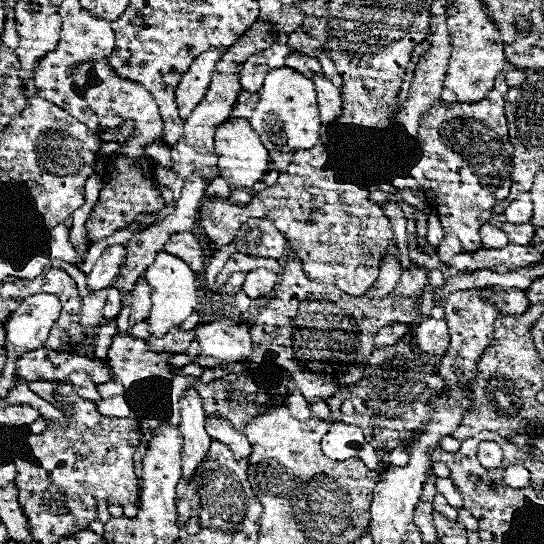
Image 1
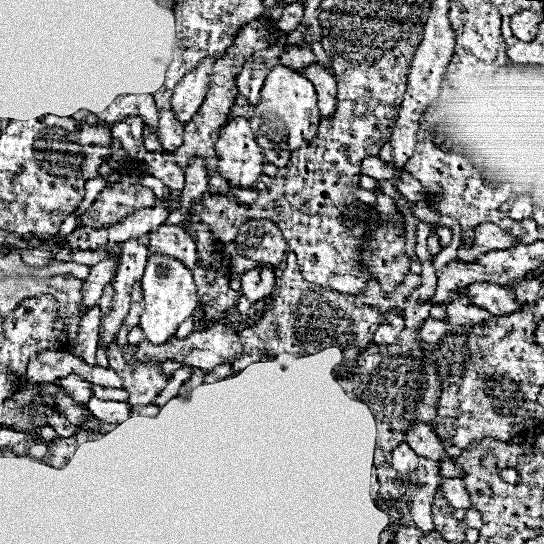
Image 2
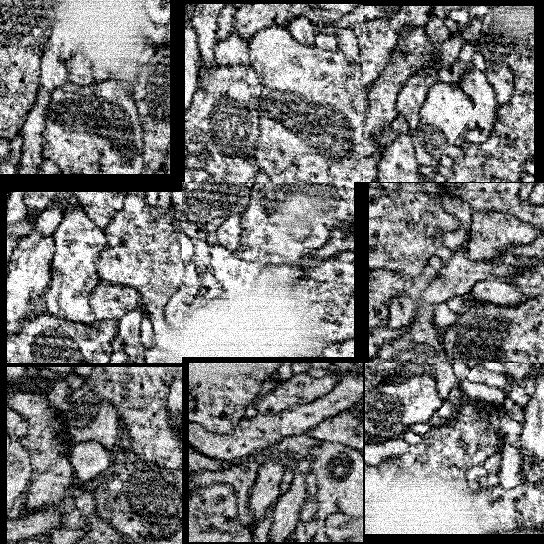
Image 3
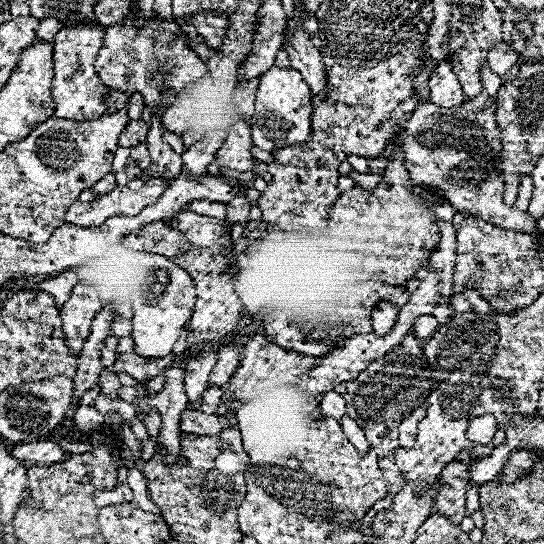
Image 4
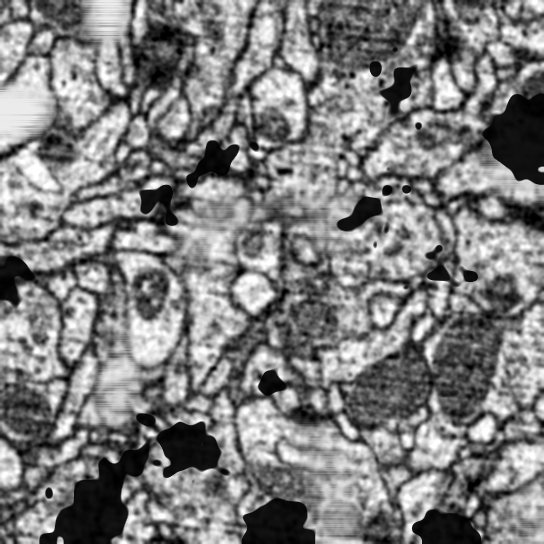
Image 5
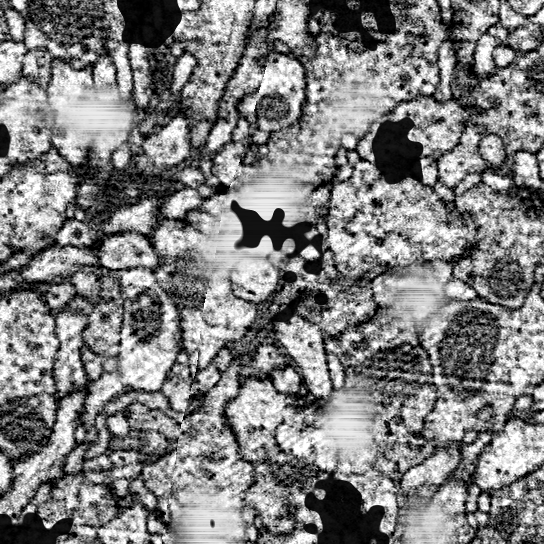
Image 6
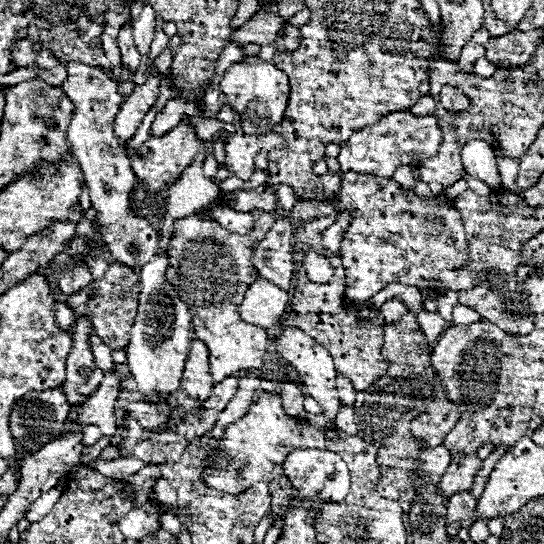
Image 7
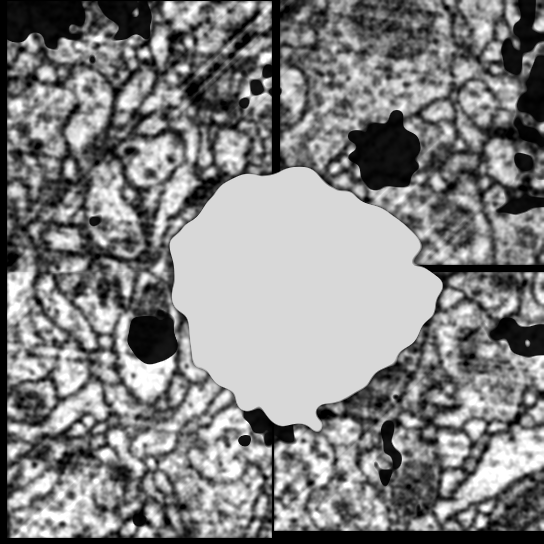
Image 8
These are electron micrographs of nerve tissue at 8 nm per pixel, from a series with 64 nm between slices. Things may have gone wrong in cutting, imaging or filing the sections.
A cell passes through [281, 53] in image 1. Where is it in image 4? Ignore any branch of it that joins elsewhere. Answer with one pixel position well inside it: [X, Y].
[244, 99]

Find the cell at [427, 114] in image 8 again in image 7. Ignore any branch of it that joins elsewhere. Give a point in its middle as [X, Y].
[425, 105]

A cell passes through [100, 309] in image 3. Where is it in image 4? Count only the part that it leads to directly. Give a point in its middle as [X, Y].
[117, 100]

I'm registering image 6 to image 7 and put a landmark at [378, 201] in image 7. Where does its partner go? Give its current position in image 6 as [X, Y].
[394, 193]

